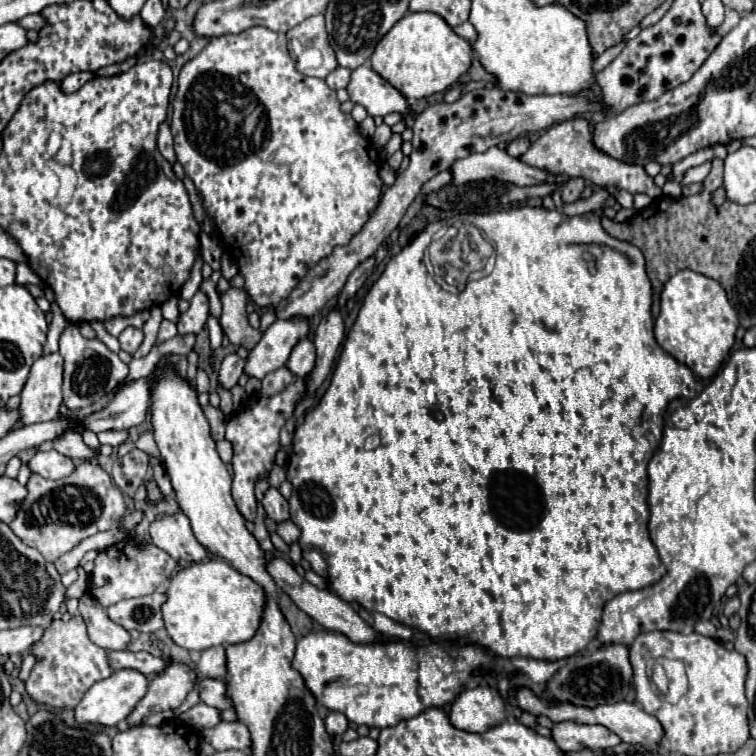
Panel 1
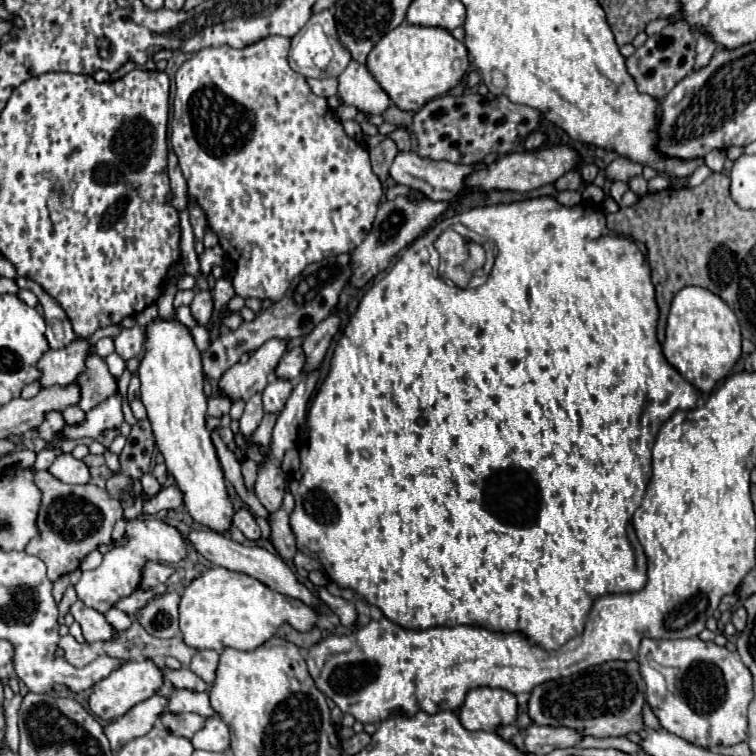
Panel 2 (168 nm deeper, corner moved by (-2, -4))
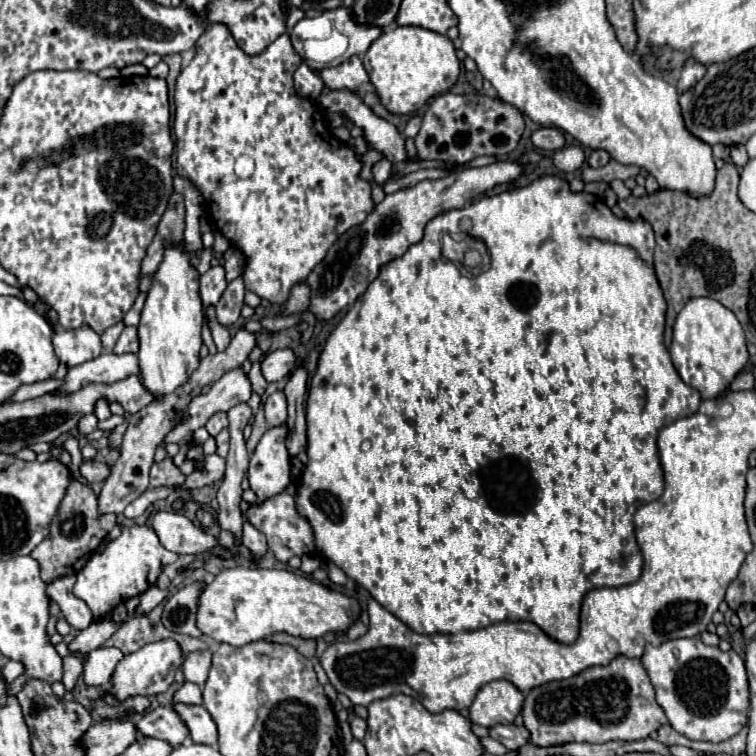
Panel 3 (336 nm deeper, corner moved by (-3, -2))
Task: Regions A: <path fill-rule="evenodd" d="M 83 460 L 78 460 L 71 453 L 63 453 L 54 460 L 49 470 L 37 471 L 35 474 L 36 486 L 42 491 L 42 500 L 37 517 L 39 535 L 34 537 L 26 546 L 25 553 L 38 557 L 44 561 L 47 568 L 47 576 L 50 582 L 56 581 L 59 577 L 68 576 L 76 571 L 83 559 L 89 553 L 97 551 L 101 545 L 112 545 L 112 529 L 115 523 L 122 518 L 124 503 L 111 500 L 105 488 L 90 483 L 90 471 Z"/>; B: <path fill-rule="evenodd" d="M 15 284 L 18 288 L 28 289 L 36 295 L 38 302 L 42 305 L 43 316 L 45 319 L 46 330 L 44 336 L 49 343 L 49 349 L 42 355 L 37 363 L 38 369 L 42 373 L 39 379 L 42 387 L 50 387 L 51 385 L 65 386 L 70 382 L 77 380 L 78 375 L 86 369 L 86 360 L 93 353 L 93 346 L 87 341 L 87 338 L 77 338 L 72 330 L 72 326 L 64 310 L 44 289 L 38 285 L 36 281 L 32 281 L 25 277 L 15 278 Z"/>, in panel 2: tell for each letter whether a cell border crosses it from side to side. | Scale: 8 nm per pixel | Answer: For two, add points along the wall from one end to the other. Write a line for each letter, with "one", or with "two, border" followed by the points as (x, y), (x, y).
A: two, border (48, 470), (67, 483), (88, 482)
B: two, border (76, 338), (60, 348), (49, 348)

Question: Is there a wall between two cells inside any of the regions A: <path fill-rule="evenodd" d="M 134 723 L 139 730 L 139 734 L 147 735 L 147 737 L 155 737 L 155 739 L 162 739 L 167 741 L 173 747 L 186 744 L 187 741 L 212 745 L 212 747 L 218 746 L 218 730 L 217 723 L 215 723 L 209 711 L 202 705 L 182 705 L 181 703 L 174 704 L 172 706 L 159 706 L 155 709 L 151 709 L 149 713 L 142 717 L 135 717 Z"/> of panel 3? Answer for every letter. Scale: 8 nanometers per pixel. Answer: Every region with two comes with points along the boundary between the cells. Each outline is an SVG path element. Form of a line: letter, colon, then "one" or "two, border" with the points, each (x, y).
A: two, border (172, 705), (174, 711), (187, 727), (189, 740)

